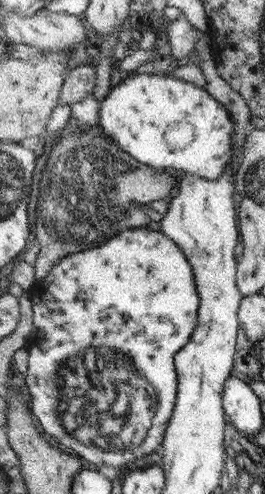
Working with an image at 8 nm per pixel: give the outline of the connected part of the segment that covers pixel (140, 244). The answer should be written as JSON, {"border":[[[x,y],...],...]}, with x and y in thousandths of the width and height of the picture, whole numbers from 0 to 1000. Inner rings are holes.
{"border":[[[551,460],[475,464],[430,480],[408,494],[370,502],[287,512],[249,520],[189,559],[143,571],[125,587],[132,623],[132,666],[109,686],[113,739],[94,755],[117,802],[125,804],[121,830],[143,844],[151,862],[192,883],[215,887],[336,937],[370,945],[400,941],[438,947],[491,947],[502,935],[551,927],[558,919],[608,915],[619,899],[619,881],[642,860],[645,842],[657,838],[660,816],[672,812],[672,755],[660,747],[660,719],[717,692],[736,672],[747,621],[758,609],[736,581],[732,549],[687,504],[626,478],[619,468],[585,468]]]}

